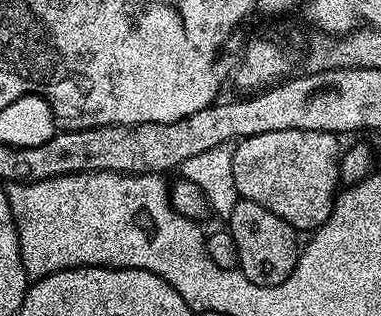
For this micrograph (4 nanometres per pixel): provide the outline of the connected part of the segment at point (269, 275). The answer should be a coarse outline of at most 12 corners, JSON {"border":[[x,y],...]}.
{"border":[[241,198],[226,215],[241,274],[259,286],[294,272],[297,231]]}

